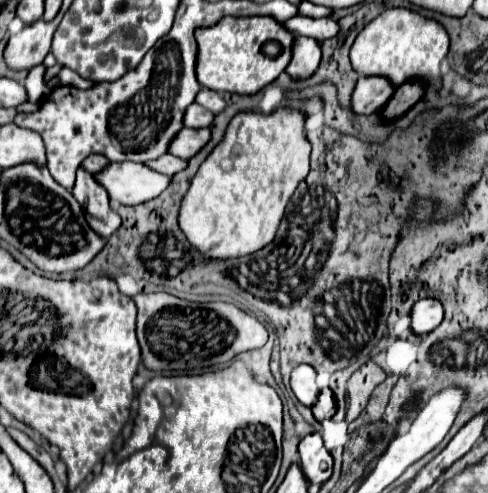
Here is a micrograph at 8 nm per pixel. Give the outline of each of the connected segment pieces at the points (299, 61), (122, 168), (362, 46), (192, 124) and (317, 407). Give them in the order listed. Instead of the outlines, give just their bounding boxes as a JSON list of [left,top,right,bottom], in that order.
[[286,36,320,78],[94,162,170,206],[350,6,450,86],[184,104,214,128],[312,388,336,422]]

